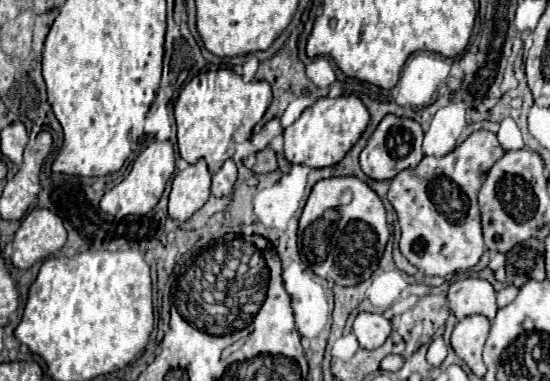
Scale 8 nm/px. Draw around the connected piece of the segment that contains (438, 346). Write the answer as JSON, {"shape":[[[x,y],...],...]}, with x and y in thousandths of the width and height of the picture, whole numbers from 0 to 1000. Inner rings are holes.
{"shape":[[[804,885],[789,887],[778,913],[775,942],[784,958],[800,958],[813,934],[813,908]]]}

